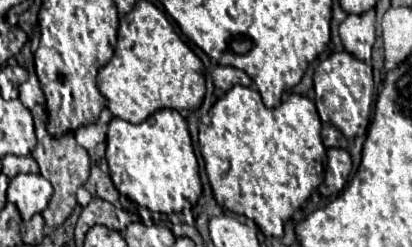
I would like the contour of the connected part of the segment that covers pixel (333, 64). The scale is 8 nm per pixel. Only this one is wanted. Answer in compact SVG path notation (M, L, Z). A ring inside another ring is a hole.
M332 53L314 69L314 91L316 91L316 107L318 115L324 123L340 129L348 139L366 133L372 113L372 97L374 97L373 71L354 55Z

